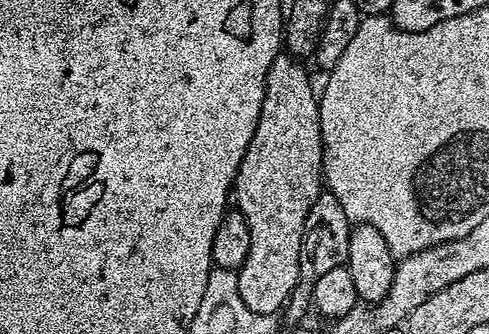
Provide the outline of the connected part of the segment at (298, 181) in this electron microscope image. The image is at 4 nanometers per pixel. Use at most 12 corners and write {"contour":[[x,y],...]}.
{"contour":[[277,55],[234,184],[238,293],[275,316],[322,190],[320,104]]}

